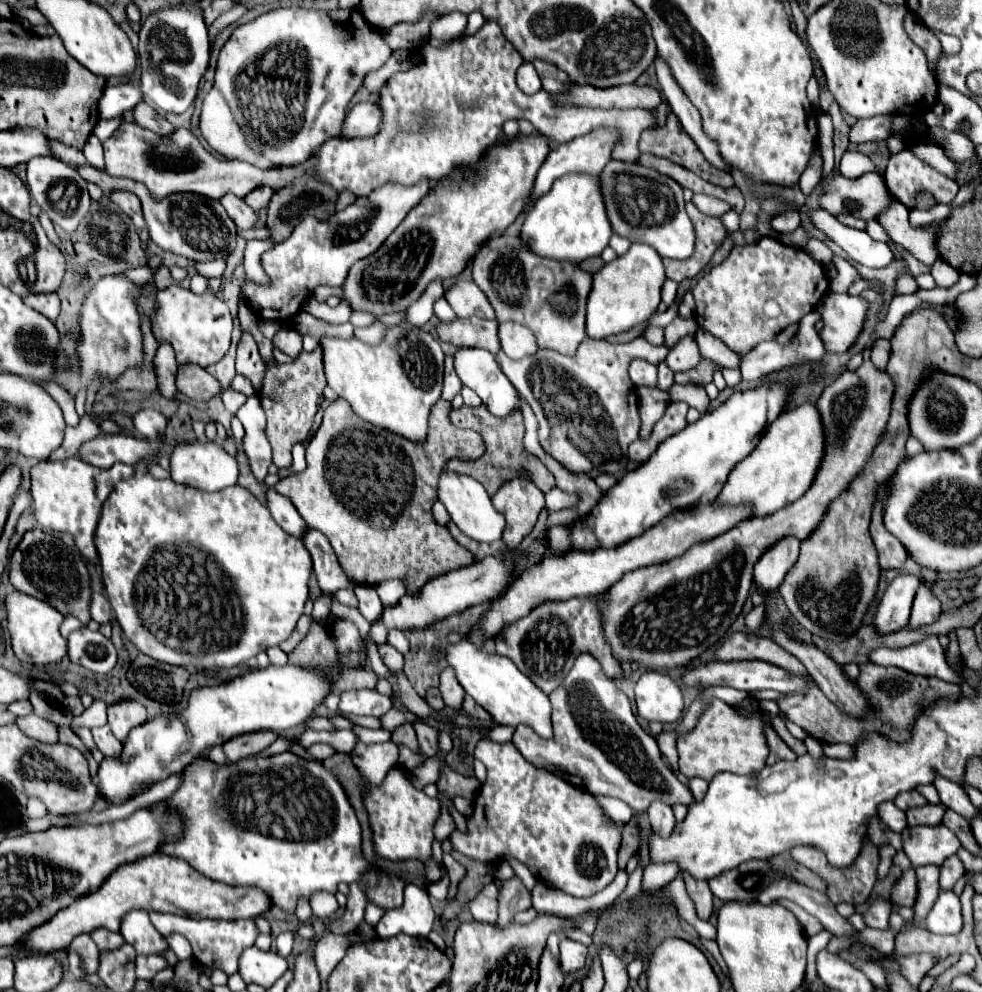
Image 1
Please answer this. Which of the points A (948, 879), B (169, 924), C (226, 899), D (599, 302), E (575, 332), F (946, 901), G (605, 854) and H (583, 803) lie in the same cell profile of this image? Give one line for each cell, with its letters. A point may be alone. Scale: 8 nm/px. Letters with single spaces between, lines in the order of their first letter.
A
B
C
D
E
F
G H

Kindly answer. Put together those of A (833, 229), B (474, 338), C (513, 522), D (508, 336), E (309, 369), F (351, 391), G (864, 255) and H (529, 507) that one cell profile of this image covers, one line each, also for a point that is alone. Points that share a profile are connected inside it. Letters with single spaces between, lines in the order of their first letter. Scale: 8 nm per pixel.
A G
B
C H
D
E
F

